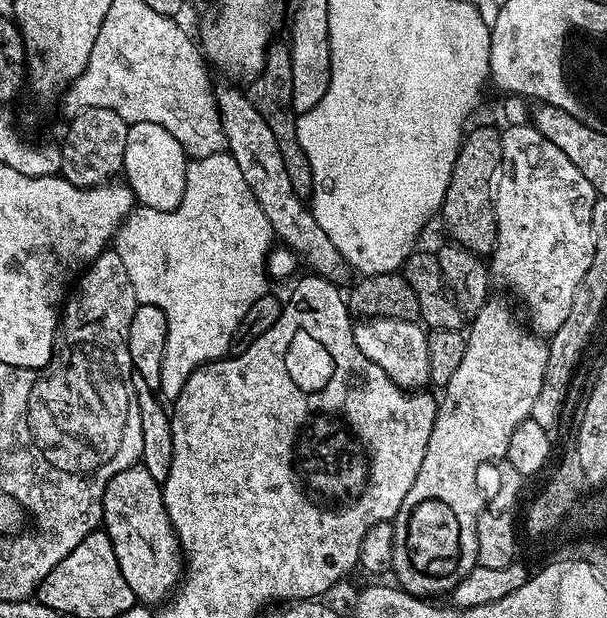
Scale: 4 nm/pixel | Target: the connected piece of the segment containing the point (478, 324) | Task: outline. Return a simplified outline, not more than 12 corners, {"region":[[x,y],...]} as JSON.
{"region":[[490,296],[391,522],[426,599],[478,565],[477,472],[508,454],[546,338]]}

